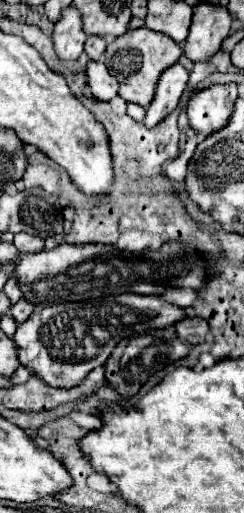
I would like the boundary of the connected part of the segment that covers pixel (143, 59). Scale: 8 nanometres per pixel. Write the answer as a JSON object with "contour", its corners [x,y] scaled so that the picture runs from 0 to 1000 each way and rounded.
{"contour":[[[566,55],[566,58],[525,58],[508,70],[484,70],[467,82],[434,90],[426,125],[443,140],[484,156],[492,187],[516,199],[549,199],[607,211],[631,191],[656,144],[705,125],[721,125],[738,105],[746,105],[738,90],[705,82],[689,70],[607,58],[607,55]]]}

